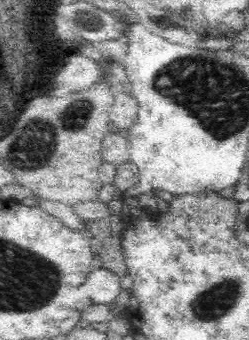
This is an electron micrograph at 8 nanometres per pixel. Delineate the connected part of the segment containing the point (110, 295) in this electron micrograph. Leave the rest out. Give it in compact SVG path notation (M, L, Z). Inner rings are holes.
M94 264L88 271L80 290L84 292L90 304L110 305L114 303L121 290L119 278L111 270Z

